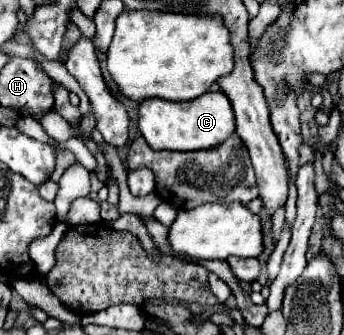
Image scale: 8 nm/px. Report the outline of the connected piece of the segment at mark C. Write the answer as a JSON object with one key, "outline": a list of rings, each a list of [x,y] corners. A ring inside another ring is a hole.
{"outline":[[[209,91],[203,97],[183,103],[151,99],[139,105],[139,131],[151,149],[205,151],[221,145],[235,133],[235,115],[223,91]]]}

